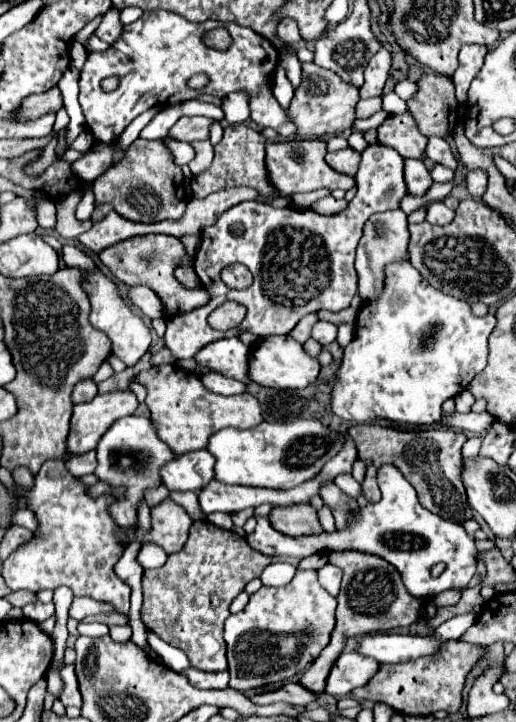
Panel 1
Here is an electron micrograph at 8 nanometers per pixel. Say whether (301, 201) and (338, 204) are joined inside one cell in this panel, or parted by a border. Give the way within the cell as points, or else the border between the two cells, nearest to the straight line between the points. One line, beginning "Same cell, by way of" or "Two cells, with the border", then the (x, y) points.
Two cells, with the border (308, 209), (309, 206), (312, 205), (312, 203), (314, 203), (314, 201), (323, 199), (324, 197), (327, 197), (330, 194)

